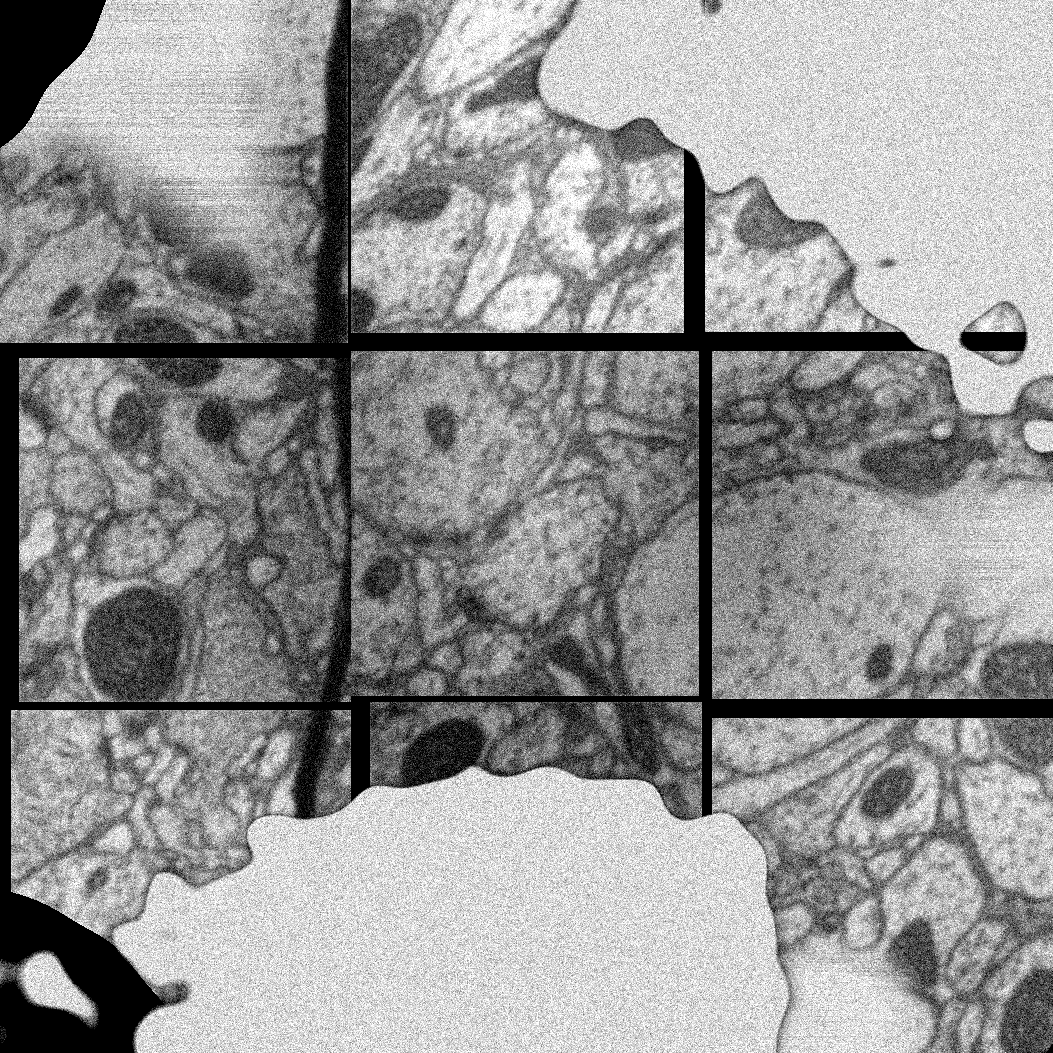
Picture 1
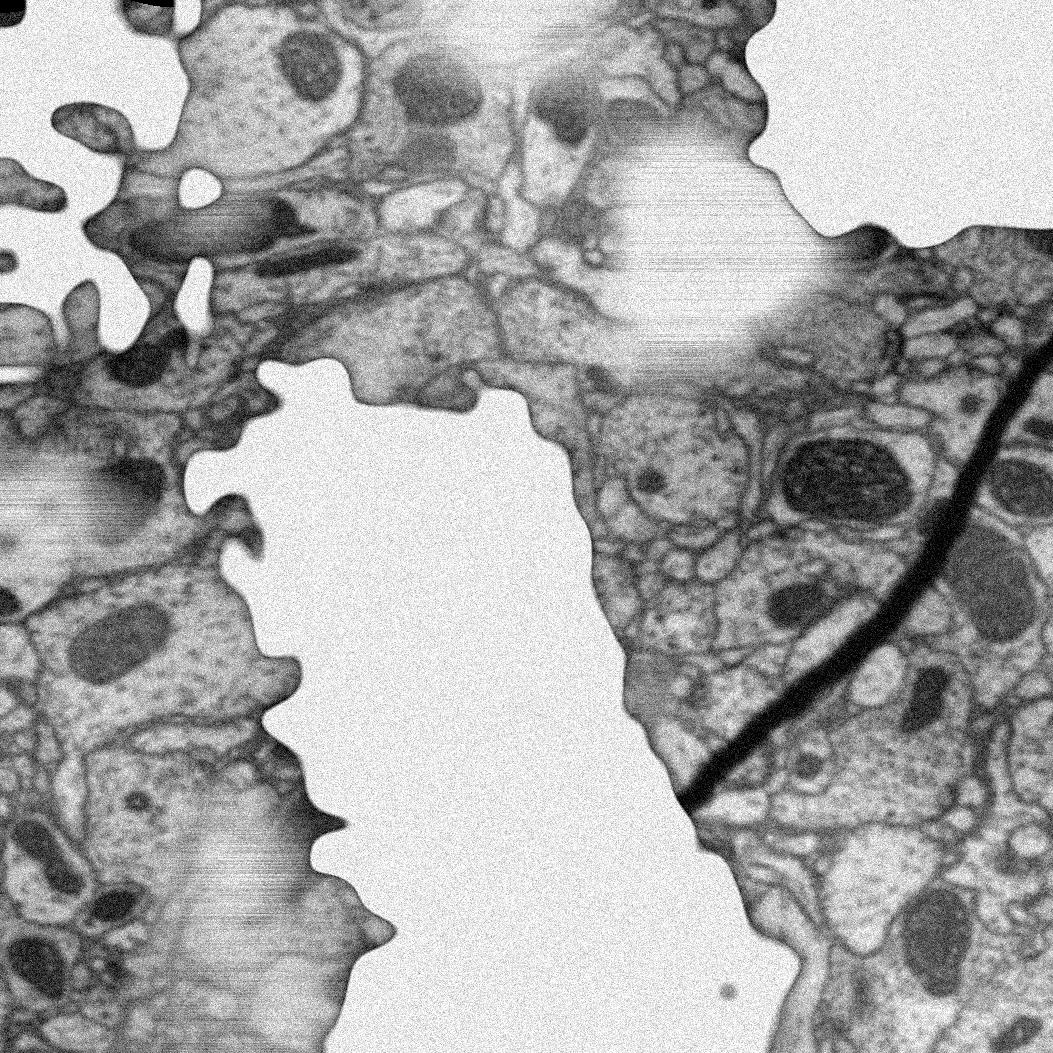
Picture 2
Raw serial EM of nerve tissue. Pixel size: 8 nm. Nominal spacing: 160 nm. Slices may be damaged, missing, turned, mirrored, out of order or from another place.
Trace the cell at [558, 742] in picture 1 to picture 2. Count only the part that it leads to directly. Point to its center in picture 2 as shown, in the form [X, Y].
[766, 662]

